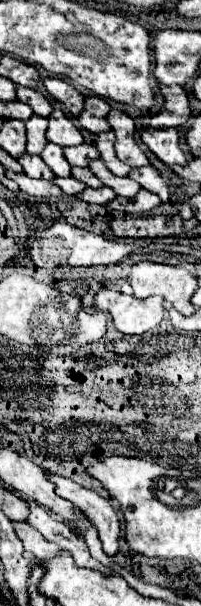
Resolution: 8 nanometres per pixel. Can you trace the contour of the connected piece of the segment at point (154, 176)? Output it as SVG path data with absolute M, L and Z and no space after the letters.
M140 166L140 168L132 168L130 178L134 178L142 188L146 188L148 192L154 192L162 198L162 202L168 202L168 182L160 176L160 172L154 166Z

